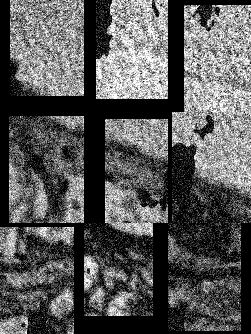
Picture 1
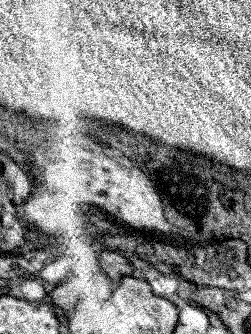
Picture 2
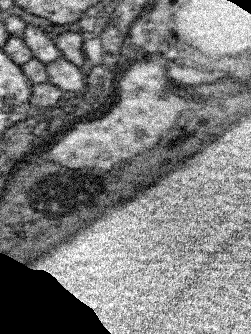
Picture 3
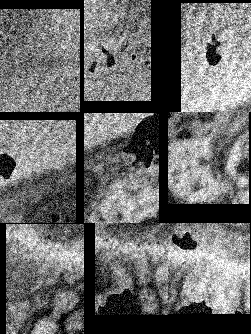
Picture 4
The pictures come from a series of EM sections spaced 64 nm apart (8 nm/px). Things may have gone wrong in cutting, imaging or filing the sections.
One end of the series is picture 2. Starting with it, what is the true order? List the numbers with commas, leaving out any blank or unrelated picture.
2, 3, 4, 1

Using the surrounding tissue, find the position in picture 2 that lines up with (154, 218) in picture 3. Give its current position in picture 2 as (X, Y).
(149, 103)

